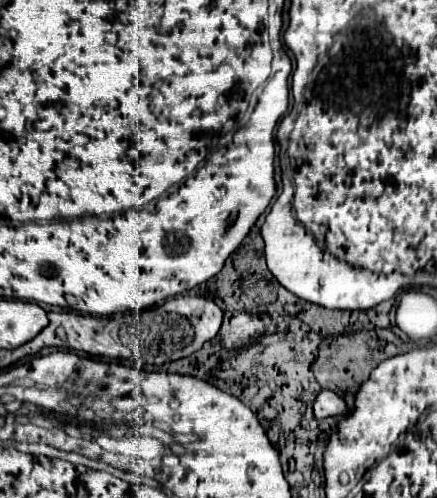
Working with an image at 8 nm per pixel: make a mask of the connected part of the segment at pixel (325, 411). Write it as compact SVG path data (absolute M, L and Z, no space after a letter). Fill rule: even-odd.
M322 390L314 400L314 416L318 420L330 418L330 416L346 416L346 414L348 414L348 406L344 398L334 394L332 390Z

